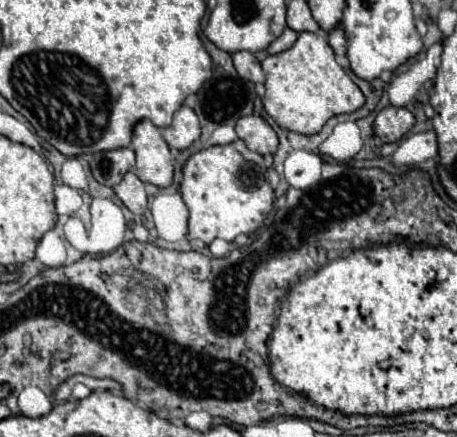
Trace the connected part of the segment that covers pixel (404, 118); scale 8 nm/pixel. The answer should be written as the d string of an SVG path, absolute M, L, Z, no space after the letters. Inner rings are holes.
M385 107L383 111L377 113L373 131L375 135L385 141L385 143L395 143L399 141L411 127L415 125L415 117L405 109L405 107Z

